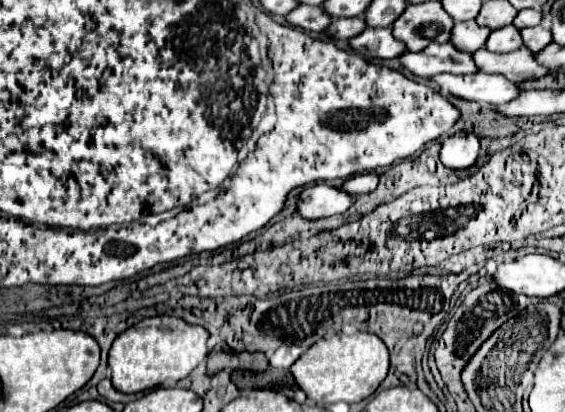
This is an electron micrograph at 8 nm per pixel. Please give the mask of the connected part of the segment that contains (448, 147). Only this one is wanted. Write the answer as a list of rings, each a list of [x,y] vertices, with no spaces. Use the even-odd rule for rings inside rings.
[[[458,131],[442,141],[440,159],[446,167],[464,169],[464,167],[472,167],[476,163],[478,151],[480,151],[478,137],[474,133]]]

